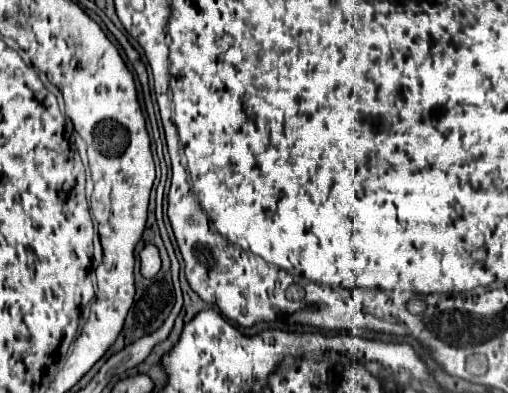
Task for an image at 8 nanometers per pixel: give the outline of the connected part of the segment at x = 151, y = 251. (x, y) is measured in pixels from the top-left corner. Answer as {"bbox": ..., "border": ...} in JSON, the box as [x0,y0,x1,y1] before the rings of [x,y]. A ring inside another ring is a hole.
{"bbox":[139,244,161,278],"border":[[[147,244],[141,250],[139,258],[141,258],[141,276],[143,278],[153,278],[159,272],[159,268],[161,268],[161,260],[159,260],[157,248],[153,244]]]}

